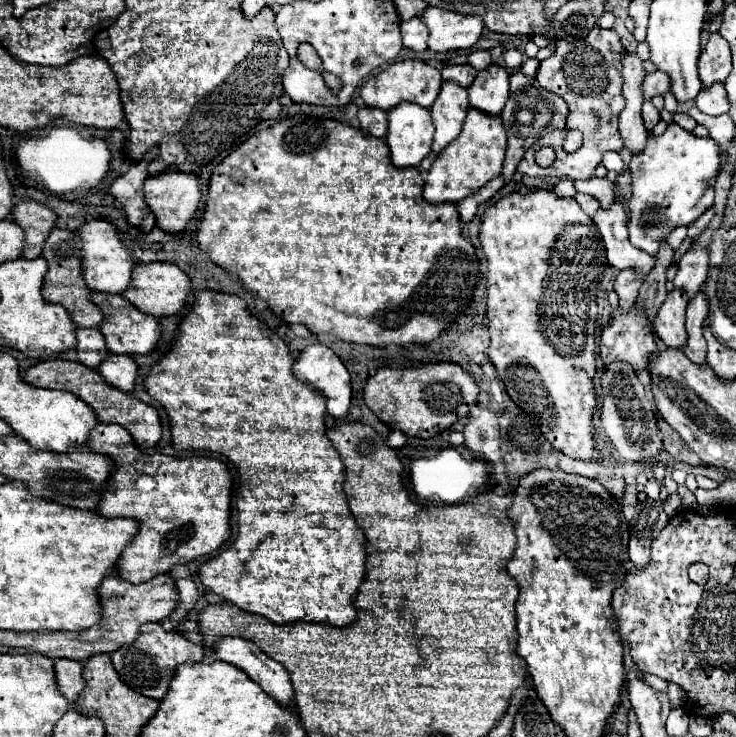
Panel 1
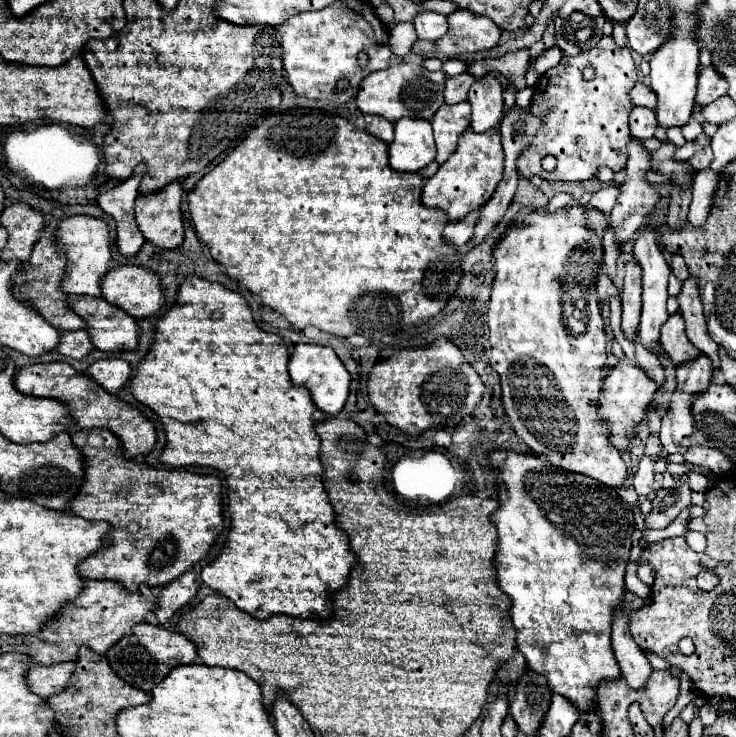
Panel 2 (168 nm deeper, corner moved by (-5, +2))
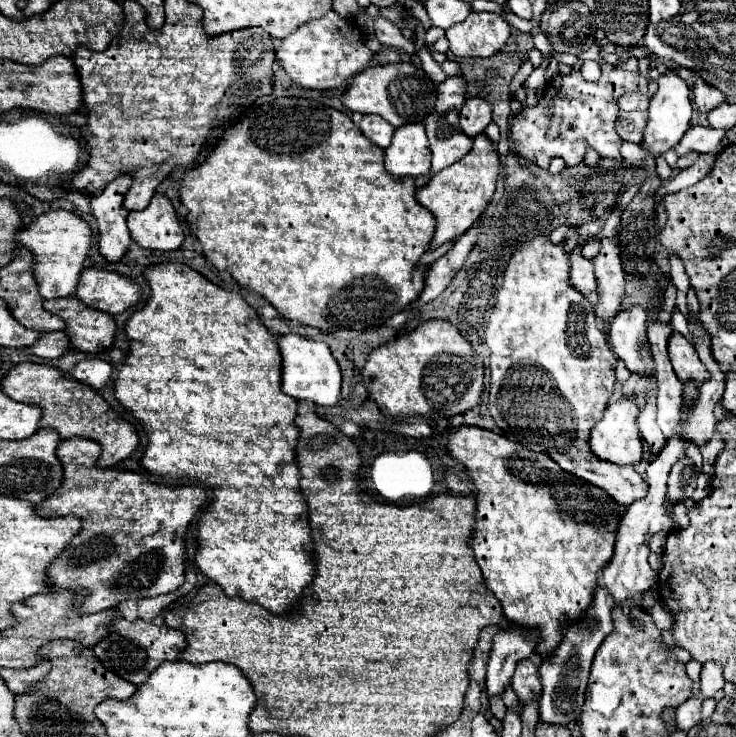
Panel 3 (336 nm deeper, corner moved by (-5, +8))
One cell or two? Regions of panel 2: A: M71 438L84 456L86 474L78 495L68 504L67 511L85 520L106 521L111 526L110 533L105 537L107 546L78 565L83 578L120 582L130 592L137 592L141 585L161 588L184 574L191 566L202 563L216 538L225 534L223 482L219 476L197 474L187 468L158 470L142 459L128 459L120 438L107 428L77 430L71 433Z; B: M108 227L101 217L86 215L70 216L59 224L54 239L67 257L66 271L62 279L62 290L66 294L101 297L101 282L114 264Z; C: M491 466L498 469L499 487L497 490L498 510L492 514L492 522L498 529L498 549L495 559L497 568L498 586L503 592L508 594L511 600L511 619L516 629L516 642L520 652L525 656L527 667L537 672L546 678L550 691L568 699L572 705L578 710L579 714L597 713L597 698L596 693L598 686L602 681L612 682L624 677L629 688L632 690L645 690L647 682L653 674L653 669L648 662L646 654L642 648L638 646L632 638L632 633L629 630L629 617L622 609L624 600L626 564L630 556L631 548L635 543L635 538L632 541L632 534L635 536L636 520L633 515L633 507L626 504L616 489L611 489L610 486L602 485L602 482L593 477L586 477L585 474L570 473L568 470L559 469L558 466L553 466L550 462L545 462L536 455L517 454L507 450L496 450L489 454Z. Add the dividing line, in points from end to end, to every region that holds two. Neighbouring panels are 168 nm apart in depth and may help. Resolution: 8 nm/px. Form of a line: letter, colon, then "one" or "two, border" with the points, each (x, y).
A: one
B: one
C: two, border (621, 608), (613, 615), (610, 643), (622, 676)

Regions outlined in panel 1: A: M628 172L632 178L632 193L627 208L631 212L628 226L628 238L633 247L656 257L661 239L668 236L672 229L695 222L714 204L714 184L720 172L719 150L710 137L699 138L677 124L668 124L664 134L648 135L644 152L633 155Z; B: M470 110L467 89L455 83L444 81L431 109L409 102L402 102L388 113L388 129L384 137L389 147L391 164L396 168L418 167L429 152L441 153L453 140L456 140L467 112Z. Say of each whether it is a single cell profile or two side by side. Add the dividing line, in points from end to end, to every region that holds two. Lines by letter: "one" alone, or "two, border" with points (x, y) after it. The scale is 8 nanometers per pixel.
A: one
B: two, border (430, 109), (429, 117), (433, 125), (433, 135), (430, 143), (432, 150)

